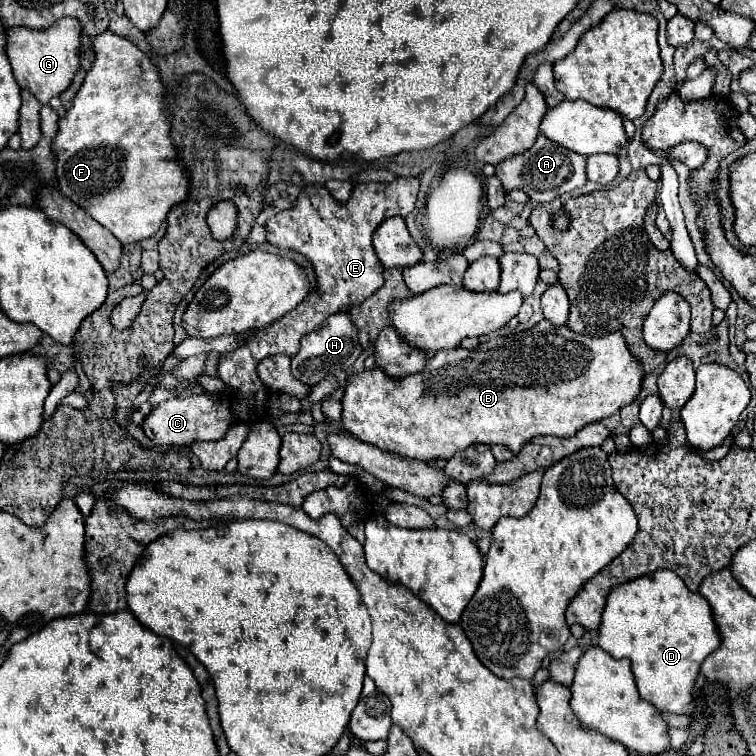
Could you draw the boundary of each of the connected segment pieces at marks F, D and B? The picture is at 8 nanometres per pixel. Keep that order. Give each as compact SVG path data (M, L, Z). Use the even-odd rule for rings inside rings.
M109 30L93 38L93 48L97 56L93 68L87 72L71 110L59 120L59 132L53 142L57 180L63 196L81 206L123 246L127 246L149 238L159 230L169 210L187 198L189 178L169 136L171 118L165 108L167 88L159 78L159 68L133 42Z
M669 570L645 574L637 580L615 586L607 598L597 638L597 644L607 654L611 654L613 658L629 658L633 662L633 676L637 680L639 694L661 712L673 714L689 714L695 708L693 686L697 682L699 668L703 660L719 648L719 642L721 636L717 632L709 602L699 592L691 592L685 582L681 582L677 574Z
M541 320L529 330L491 338L473 350L461 346L441 350L429 358L425 370L419 374L391 378L381 368L349 374L341 398L341 424L349 434L363 442L421 462L437 458L449 460L455 452L465 450L471 444L505 444L517 454L521 446L535 436L549 434L567 438L583 426L609 418L623 406L629 406L639 396L643 378L641 360L629 352L621 332L585 336L575 334L567 326L555 328L549 320Z

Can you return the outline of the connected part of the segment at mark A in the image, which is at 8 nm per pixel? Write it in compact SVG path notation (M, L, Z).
M543 134L537 136L537 142L521 156L513 156L497 166L497 176L503 182L503 188L509 192L511 188L523 188L523 186L561 186L561 194L577 190L585 186L587 172L585 172L585 156L575 154L573 150L561 148L559 144L553 144Z

